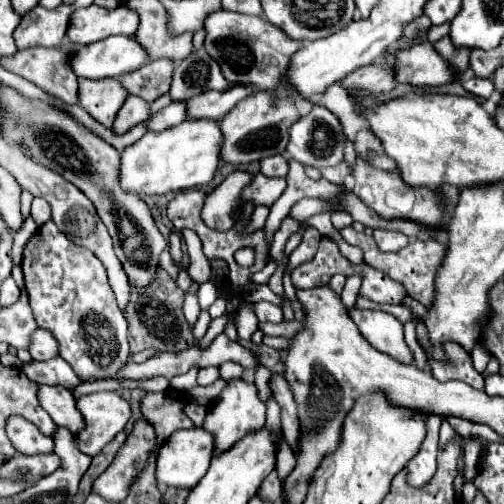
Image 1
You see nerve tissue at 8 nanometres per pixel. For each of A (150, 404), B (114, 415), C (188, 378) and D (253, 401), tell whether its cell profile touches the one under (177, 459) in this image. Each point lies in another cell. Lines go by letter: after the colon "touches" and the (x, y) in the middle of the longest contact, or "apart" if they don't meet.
A: touches (177, 430)
B: apart
C: apart
D: touches (212, 437)

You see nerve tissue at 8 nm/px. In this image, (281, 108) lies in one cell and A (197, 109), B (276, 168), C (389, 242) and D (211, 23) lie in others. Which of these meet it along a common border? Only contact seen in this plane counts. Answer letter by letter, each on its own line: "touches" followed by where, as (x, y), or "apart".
A: touches (235, 105)
B: touches (272, 156)
C: apart
D: touches (272, 91)

